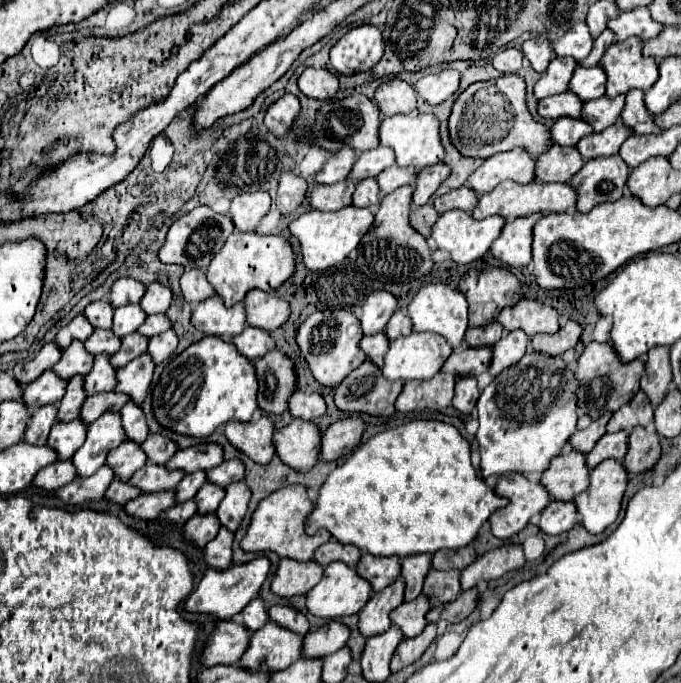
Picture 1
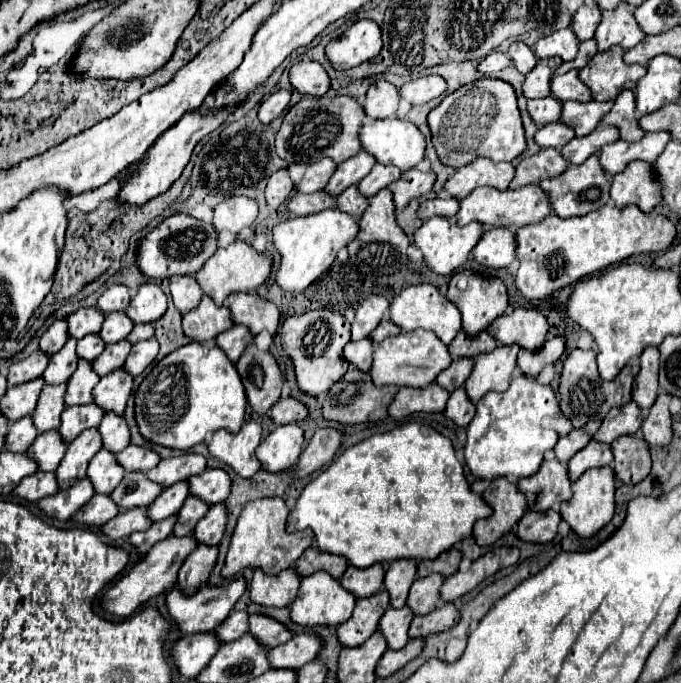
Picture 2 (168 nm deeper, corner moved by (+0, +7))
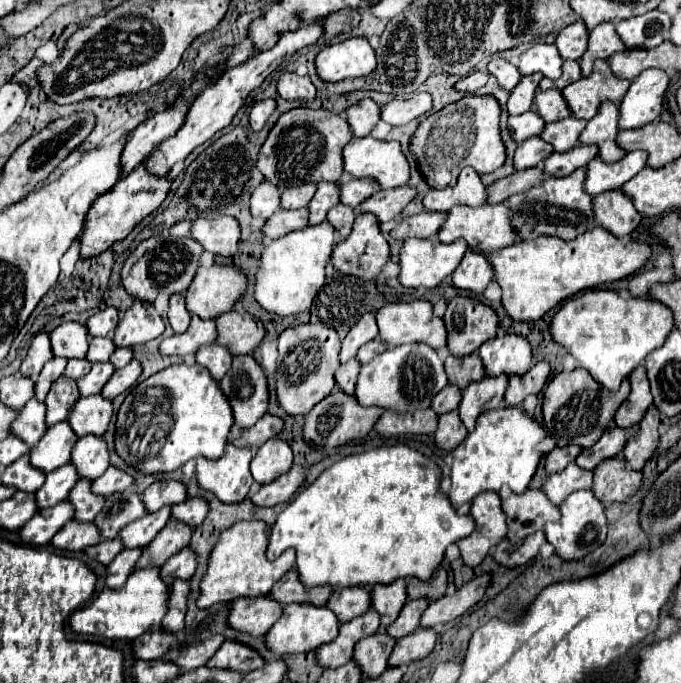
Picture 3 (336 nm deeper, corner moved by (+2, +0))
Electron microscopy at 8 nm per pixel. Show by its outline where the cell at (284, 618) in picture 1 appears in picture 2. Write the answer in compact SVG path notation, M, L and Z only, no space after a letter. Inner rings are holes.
M250 615L248 631L254 635L254 639L258 639L258 643L262 643L268 649L278 647L292 637L292 633L282 623L266 615Z

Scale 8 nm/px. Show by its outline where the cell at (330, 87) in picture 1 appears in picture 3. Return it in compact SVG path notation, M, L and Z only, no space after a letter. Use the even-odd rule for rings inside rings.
M284 72L278 80L278 94L284 100L314 100L316 86L312 84L310 76L298 76L296 72Z

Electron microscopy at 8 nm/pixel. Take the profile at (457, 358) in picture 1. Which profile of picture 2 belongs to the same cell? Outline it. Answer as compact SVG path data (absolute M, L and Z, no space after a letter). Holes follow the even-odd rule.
M458 359L458 361L452 361L452 365L438 375L436 383L448 393L452 393L454 389L464 385L470 373L472 373L472 359Z

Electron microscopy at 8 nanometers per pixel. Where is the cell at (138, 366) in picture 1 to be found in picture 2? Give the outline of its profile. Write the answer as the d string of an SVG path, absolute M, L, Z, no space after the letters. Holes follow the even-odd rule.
M116 369L110 375L104 375L100 383L94 387L92 403L102 407L104 411L114 411L116 415L122 415L126 401L130 397L130 389L132 389L132 375L128 375L122 369Z

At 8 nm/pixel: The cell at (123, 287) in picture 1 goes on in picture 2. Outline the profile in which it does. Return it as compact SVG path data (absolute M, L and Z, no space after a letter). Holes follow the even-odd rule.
M110 285L102 297L96 303L96 309L100 309L104 315L114 313L114 311L124 311L130 303L130 291L122 285Z

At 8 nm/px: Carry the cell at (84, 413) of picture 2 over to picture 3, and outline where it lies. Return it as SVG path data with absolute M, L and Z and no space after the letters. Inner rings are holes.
M66 420L56 426L50 426L46 436L40 440L40 444L30 450L30 462L32 466L48 474L70 462L70 454L76 442L78 436Z

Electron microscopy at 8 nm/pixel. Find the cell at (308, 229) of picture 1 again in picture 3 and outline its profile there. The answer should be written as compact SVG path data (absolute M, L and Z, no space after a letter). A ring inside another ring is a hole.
M322 222L268 242L262 252L262 268L256 274L254 298L258 300L258 304L264 310L276 312L280 316L308 310L314 302L316 292L324 284L324 270L332 256L336 240L338 238L334 226L330 222Z

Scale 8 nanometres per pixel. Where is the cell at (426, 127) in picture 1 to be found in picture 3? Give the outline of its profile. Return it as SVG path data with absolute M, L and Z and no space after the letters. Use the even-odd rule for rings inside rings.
M372 136L352 138L344 146L344 170L354 178L372 176L382 188L398 188L410 180L410 164L396 140L376 140Z

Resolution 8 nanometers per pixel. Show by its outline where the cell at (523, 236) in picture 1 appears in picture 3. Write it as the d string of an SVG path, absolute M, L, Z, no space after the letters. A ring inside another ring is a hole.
M468 250L460 262L460 266L452 274L452 284L462 290L470 290L474 294L484 292L488 282L494 278L492 264L478 250Z

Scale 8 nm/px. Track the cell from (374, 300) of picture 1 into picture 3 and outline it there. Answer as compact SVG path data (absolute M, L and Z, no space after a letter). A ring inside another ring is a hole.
M366 312L348 332L348 336L342 340L342 352L340 352L340 360L348 362L350 358L356 356L358 348L368 342L378 338L378 324L376 324L376 312Z

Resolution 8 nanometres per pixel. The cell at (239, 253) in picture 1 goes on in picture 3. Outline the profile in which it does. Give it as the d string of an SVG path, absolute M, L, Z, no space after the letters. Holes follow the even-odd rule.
M214 264L212 268L200 268L196 272L196 278L192 280L192 286L186 290L186 306L192 314L198 314L200 318L216 318L222 312L232 310L234 302L246 292L248 278L246 274L232 264Z

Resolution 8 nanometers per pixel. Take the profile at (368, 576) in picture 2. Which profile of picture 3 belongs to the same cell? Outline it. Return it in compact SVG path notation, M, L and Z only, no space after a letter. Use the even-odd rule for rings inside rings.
M356 586L352 590L344 588L334 588L334 594L328 600L328 608L336 610L336 616L340 622L350 622L352 618L364 614L372 604L370 604L370 590L366 586Z

